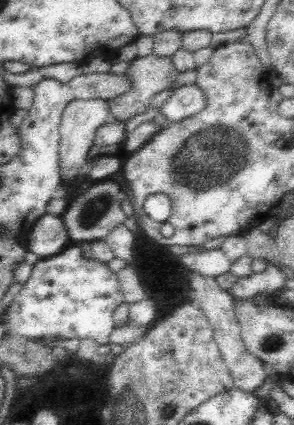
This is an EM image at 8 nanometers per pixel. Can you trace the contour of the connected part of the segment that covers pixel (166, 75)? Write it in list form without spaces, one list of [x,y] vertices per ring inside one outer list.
[[[154,52],[145,57],[136,56],[129,61],[128,69],[122,75],[129,80],[130,87],[122,95],[108,100],[108,121],[122,122],[124,125],[137,115],[146,113],[149,110],[149,103],[155,95],[169,88],[184,87],[192,84],[196,85],[196,79],[198,79],[197,71],[178,73],[171,57],[160,57]]]

